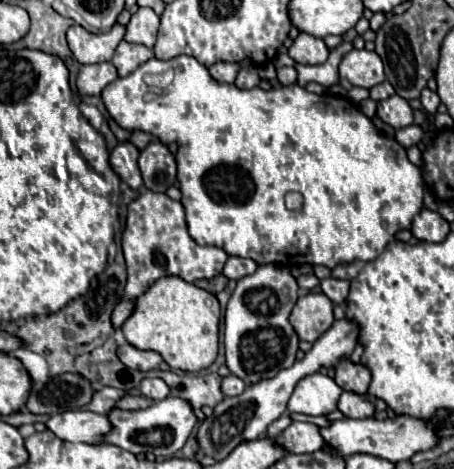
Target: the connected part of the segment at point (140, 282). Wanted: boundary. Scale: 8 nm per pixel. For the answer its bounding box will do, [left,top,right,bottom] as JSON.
[122,191,228,299]

